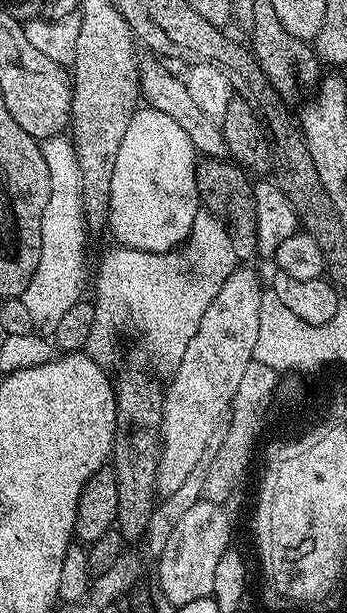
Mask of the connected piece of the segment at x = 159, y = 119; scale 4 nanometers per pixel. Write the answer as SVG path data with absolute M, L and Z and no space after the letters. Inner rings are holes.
M150 107L136 109L129 128L121 138L121 151L117 151L117 163L113 167L113 183L109 199L107 225L120 246L140 249L150 253L170 253L178 250L188 240L191 228L200 220L201 198L197 191L195 166L197 154L193 139L165 111Z

